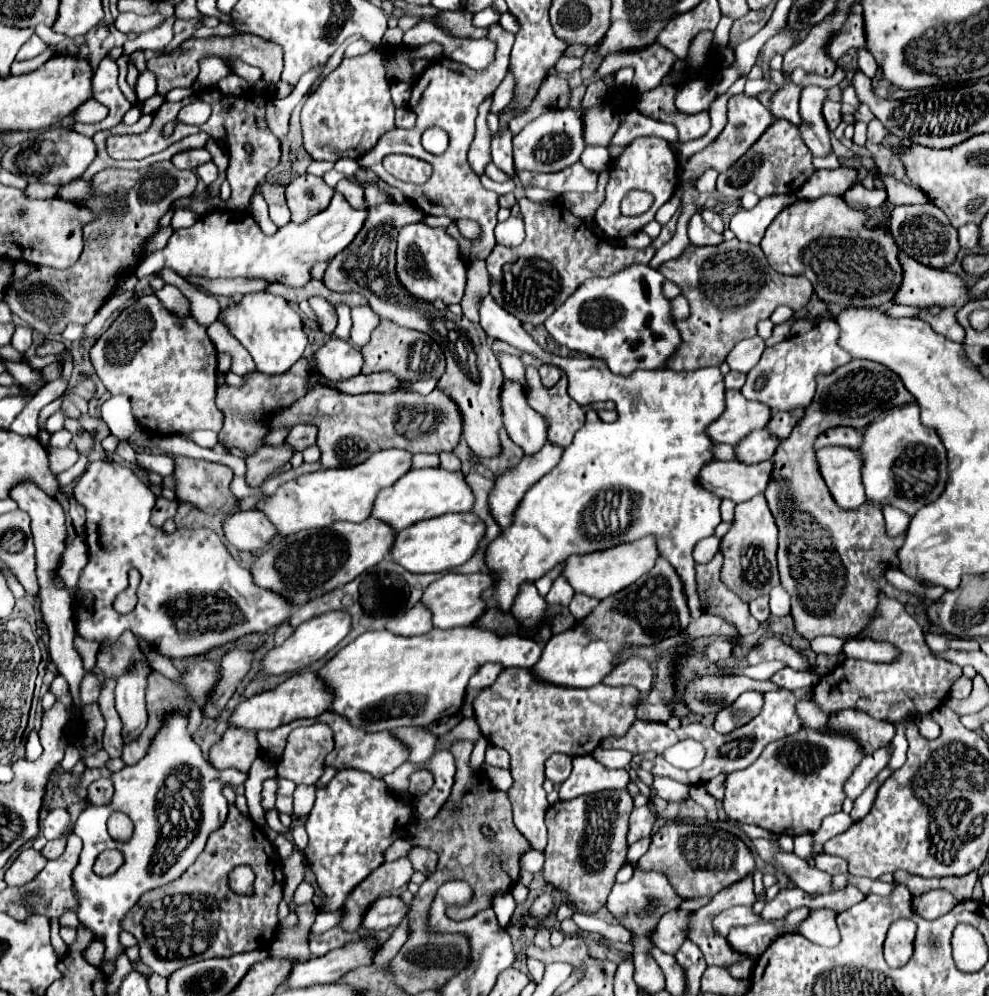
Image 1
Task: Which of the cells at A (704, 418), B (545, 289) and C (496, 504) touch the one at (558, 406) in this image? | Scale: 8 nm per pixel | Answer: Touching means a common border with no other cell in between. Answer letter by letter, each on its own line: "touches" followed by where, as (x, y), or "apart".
A: touches (570, 395)
B: apart
C: touches (557, 446)

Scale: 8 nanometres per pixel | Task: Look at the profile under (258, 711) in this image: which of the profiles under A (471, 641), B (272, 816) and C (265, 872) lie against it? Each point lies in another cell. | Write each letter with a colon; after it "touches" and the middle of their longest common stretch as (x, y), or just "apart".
A: touches (327, 688)
B: apart
C: apart

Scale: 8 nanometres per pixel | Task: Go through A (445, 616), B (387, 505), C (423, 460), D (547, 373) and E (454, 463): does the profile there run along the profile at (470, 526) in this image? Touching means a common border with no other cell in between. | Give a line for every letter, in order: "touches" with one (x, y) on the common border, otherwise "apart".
A: touches (448, 570)
B: touches (432, 517)
C: apart
D: apart
E: apart

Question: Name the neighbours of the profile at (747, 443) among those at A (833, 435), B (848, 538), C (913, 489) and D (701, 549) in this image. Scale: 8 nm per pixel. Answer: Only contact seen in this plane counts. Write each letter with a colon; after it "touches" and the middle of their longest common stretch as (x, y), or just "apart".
A: apart
B: touches (774, 450)
C: apart
D: apart

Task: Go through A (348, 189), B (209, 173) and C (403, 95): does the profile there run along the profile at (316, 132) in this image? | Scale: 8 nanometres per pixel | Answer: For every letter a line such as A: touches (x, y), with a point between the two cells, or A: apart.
A: apart
B: apart
C: touches (391, 96)

